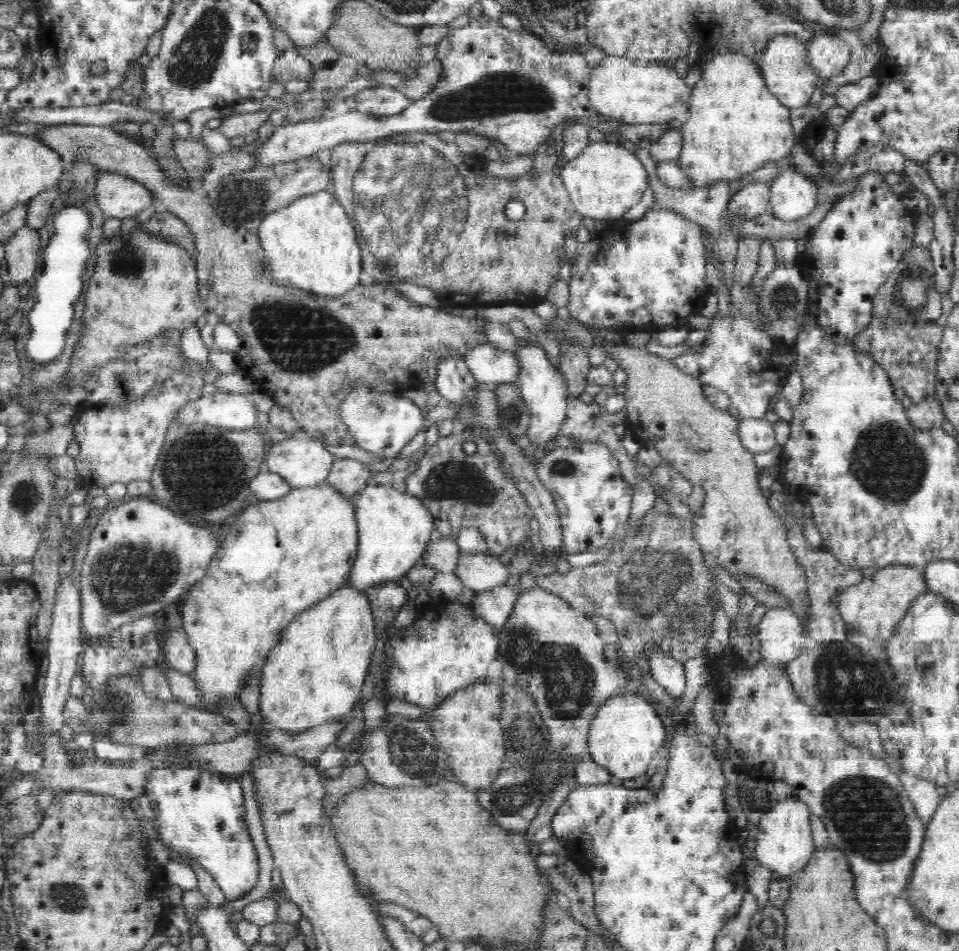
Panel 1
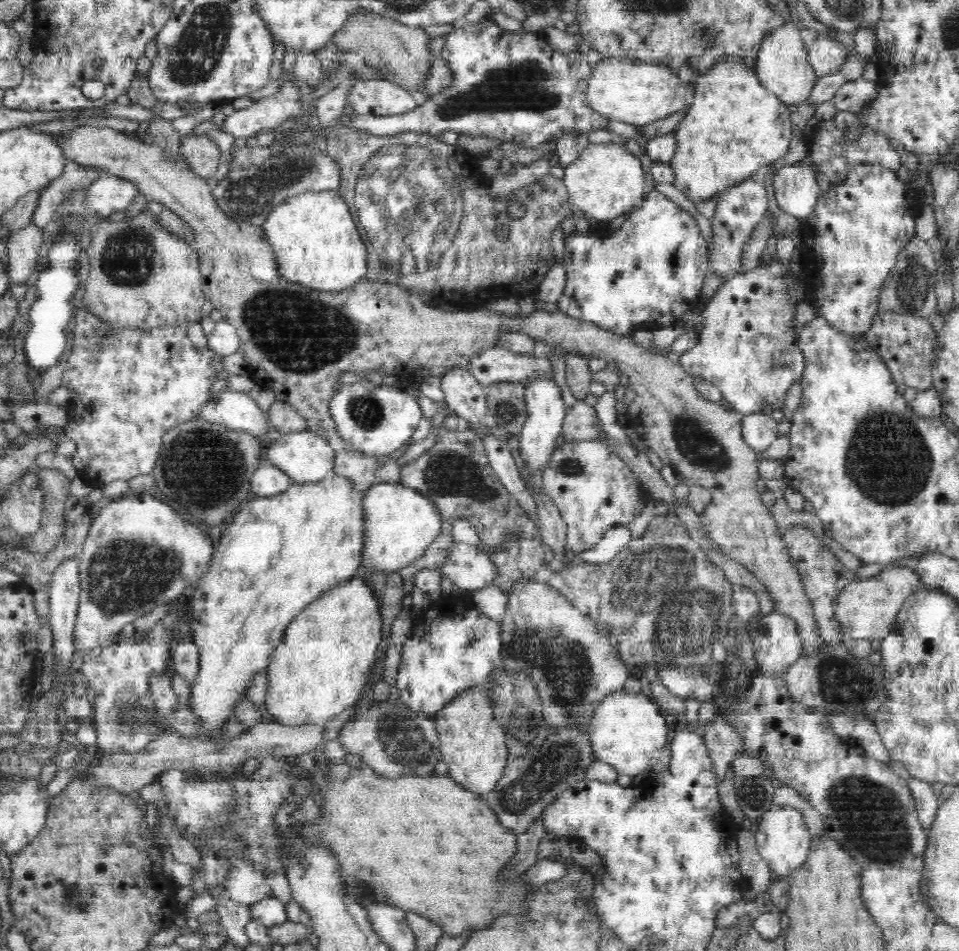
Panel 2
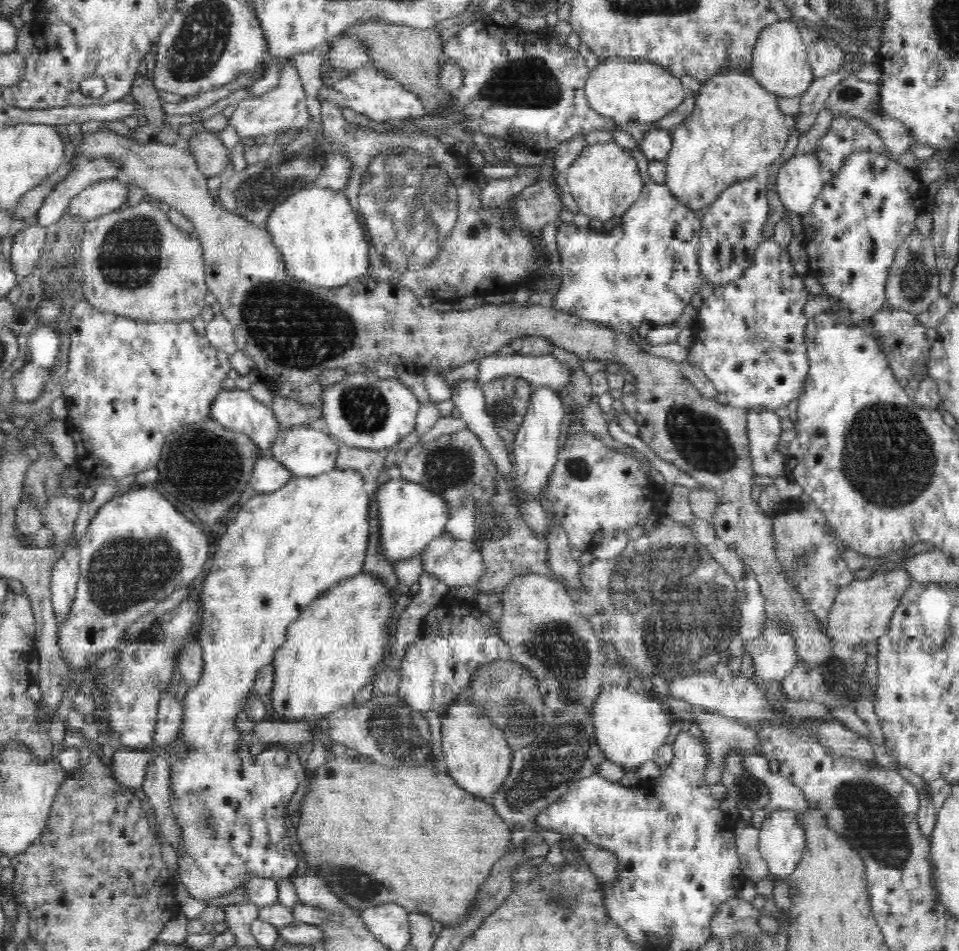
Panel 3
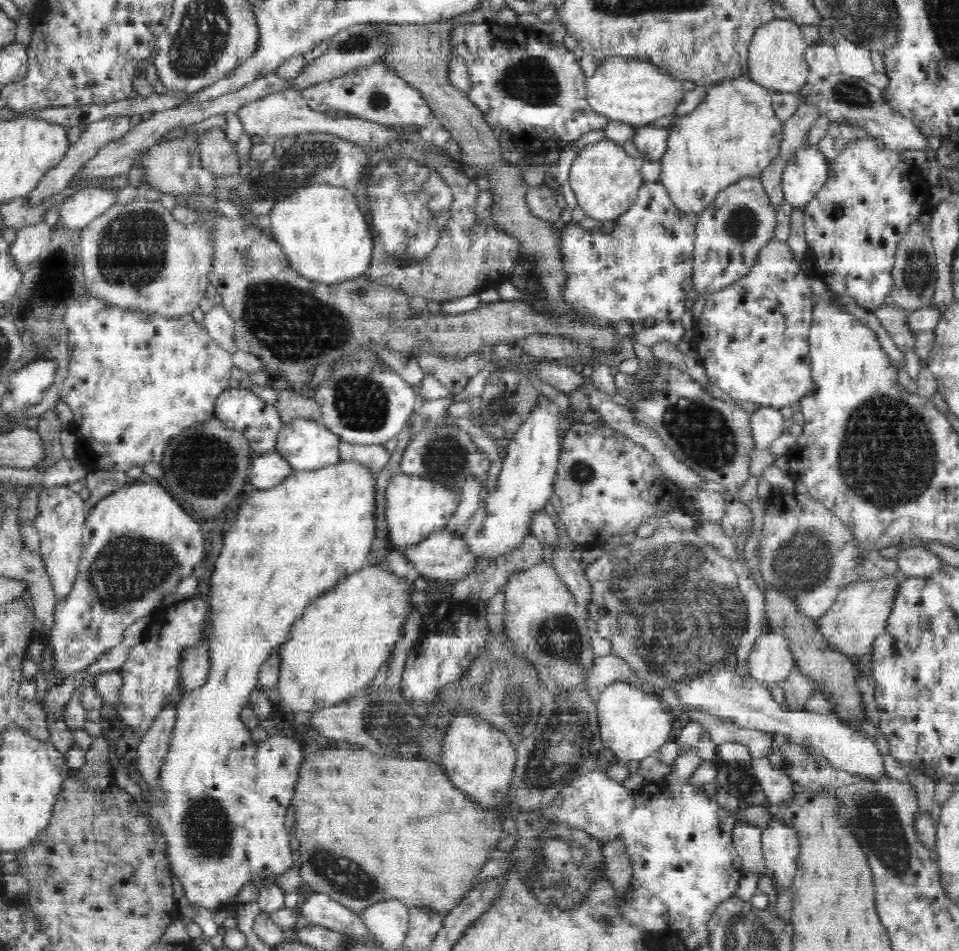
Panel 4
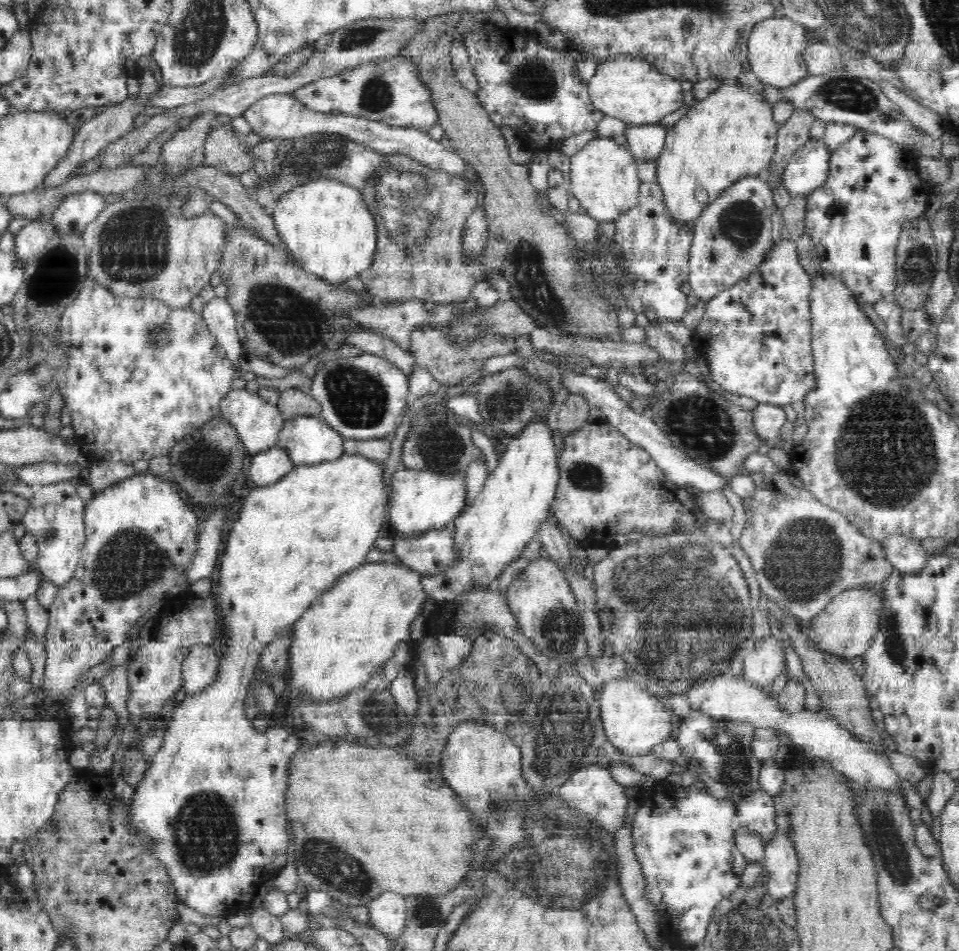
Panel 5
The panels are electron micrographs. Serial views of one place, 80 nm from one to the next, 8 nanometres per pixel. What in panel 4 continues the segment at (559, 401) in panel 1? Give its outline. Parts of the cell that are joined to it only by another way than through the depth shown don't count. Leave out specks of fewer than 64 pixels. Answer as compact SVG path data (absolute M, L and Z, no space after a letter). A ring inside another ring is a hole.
M540 405L527 422L511 434L510 443L506 446L506 456L502 458L502 468L496 478L496 486L490 492L484 490L478 508L464 522L459 533L468 553L472 555L472 566L466 575L477 571L477 566L482 563L496 562L513 553L533 534L532 521L551 501L554 486L559 479L557 468L562 437L558 429L559 421L560 414L557 417L552 416L545 406Z

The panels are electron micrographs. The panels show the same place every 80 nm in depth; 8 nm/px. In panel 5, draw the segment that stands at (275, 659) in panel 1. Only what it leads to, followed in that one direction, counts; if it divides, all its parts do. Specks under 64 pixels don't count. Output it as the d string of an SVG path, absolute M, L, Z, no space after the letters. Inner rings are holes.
M397 561L362 563L338 578L293 624L289 666L295 686L313 698L340 696L362 687L402 642L415 635L417 618L426 616L424 576Z

